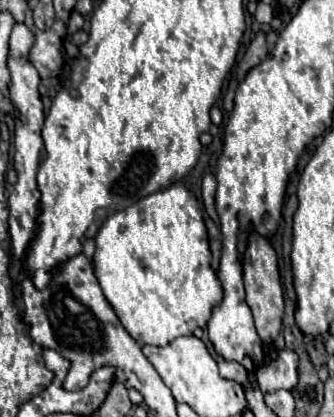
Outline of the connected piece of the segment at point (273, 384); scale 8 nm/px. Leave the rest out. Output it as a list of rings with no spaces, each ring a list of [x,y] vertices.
[[[279,350],[279,358],[255,372],[263,394],[275,390],[293,390],[297,386],[297,354]]]

